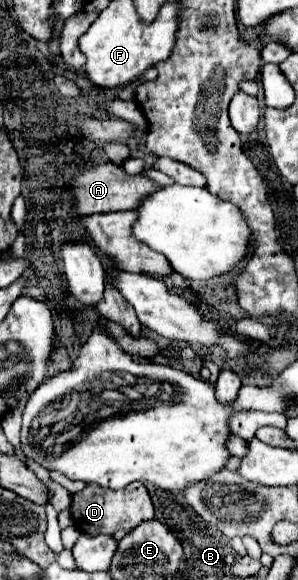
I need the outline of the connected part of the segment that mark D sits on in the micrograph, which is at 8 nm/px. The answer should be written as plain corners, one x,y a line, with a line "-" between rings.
131,483
119,491
107,491
97,485
87,485
83,491
71,497
71,517
81,533
113,535
115,531
127,531
147,519
153,519
153,503
143,483

